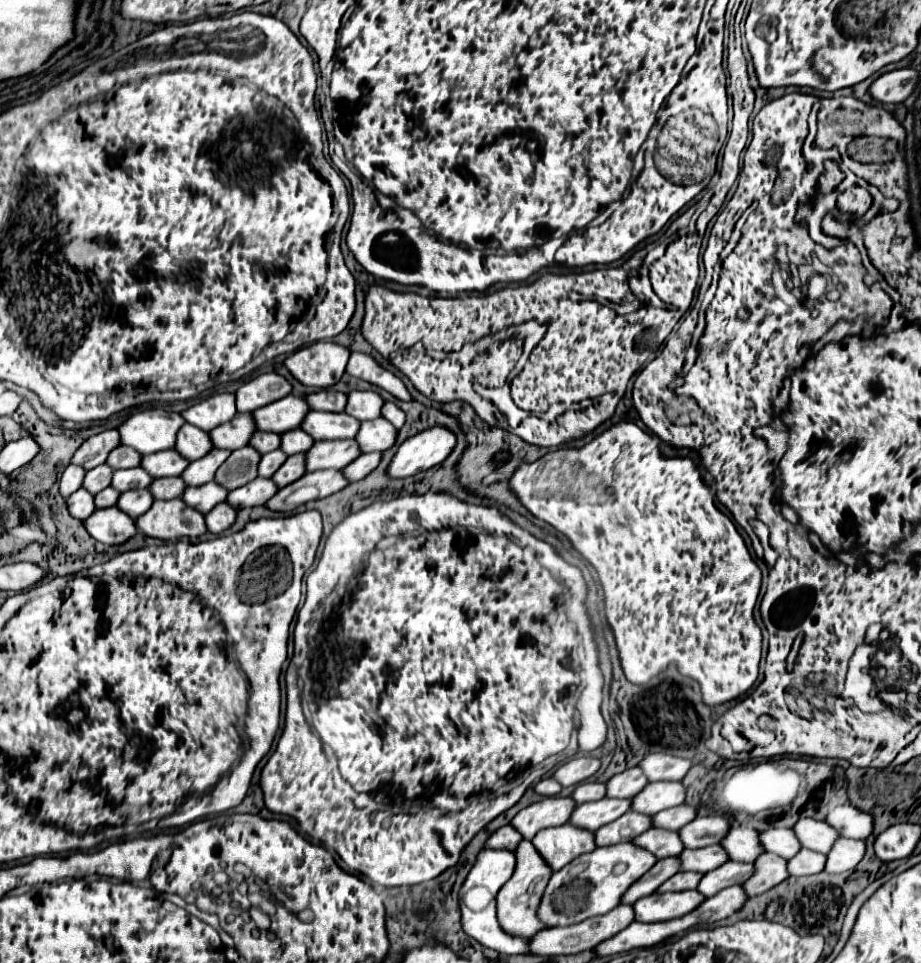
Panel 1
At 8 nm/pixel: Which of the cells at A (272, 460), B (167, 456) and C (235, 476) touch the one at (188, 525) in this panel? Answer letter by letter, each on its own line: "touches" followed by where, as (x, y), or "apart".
A: apart
B: apart
C: apart

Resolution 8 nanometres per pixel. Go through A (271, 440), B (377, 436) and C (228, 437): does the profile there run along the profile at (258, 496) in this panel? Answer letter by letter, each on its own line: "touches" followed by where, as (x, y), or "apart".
A: apart
B: apart
C: apart

